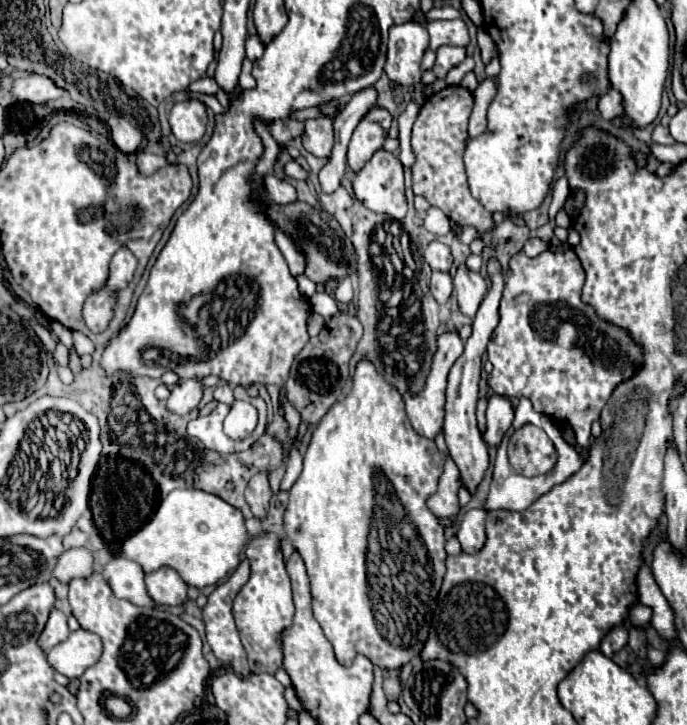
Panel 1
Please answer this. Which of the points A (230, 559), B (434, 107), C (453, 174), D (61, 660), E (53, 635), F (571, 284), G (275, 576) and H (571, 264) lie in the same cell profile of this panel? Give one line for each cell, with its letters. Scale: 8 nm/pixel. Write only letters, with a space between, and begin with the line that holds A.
A
B C
D
E
F H
G

